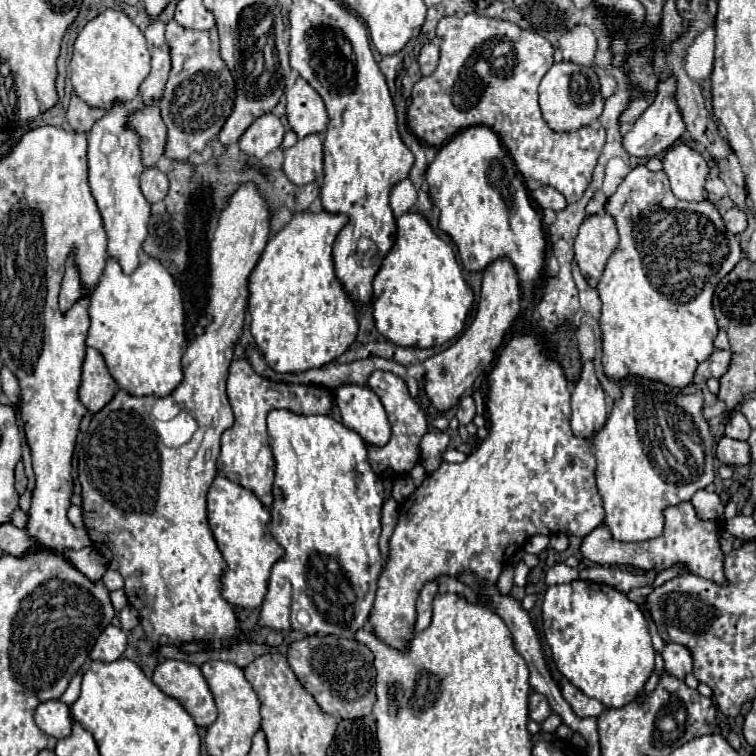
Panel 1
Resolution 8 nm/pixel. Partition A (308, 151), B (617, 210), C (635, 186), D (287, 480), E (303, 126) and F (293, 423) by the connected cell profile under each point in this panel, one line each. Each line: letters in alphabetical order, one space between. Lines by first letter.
A
B C
D F
E

